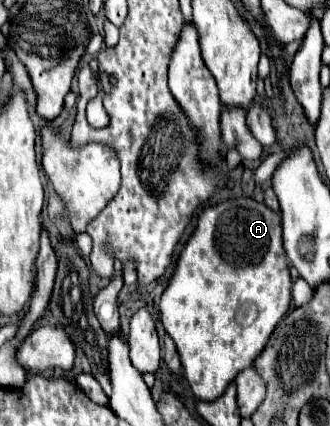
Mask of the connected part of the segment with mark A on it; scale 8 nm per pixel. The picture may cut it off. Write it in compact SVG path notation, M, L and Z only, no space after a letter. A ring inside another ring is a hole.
M248 197L206 207L198 217L198 225L182 249L176 271L160 299L160 319L166 333L178 347L182 369L192 393L206 403L218 399L240 369L254 365L254 359L264 351L274 327L290 311L290 305L292 277L288 271L286 253L282 251L280 215L270 211L264 203ZM246 305L252 307L252 313L240 321L238 311Z

